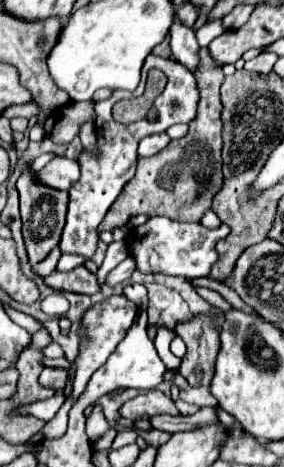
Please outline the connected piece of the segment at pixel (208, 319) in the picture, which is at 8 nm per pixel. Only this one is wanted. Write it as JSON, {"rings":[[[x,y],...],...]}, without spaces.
{"rings":[[[216,315],[194,317],[192,321],[178,323],[176,335],[180,335],[188,347],[186,361],[182,361],[178,373],[190,385],[208,385],[214,373],[214,361],[220,349],[218,329],[214,325]]]}

